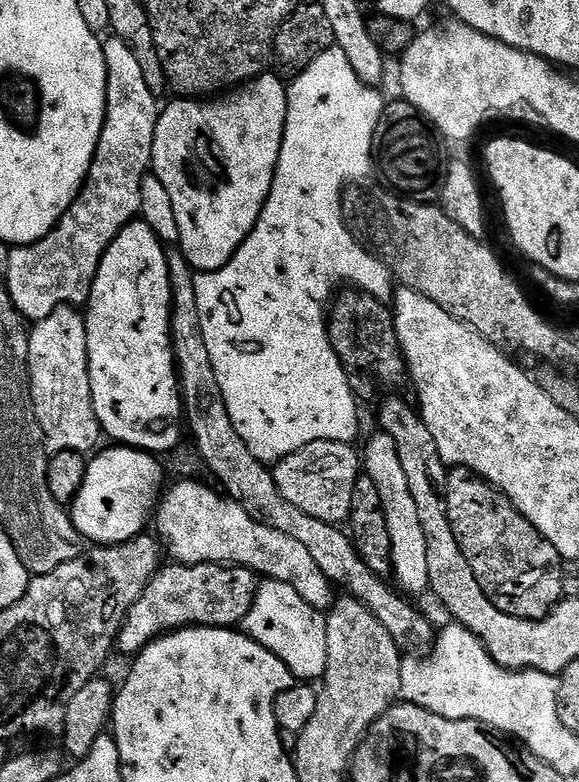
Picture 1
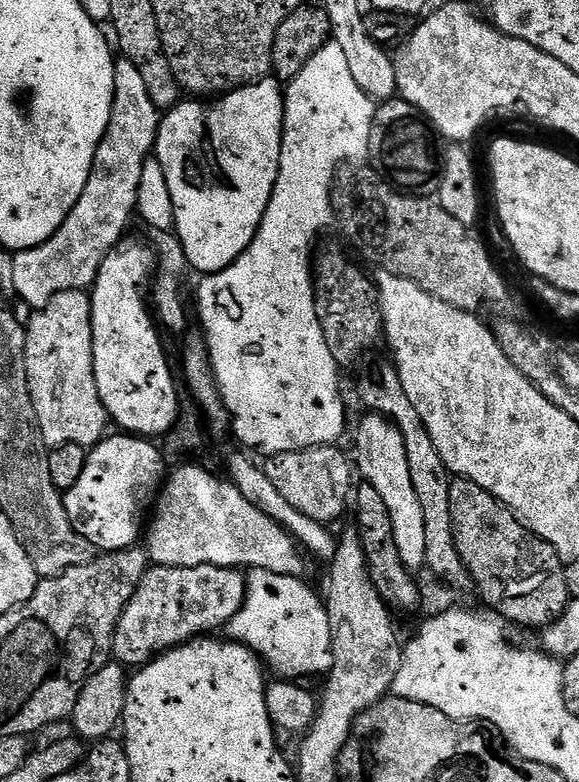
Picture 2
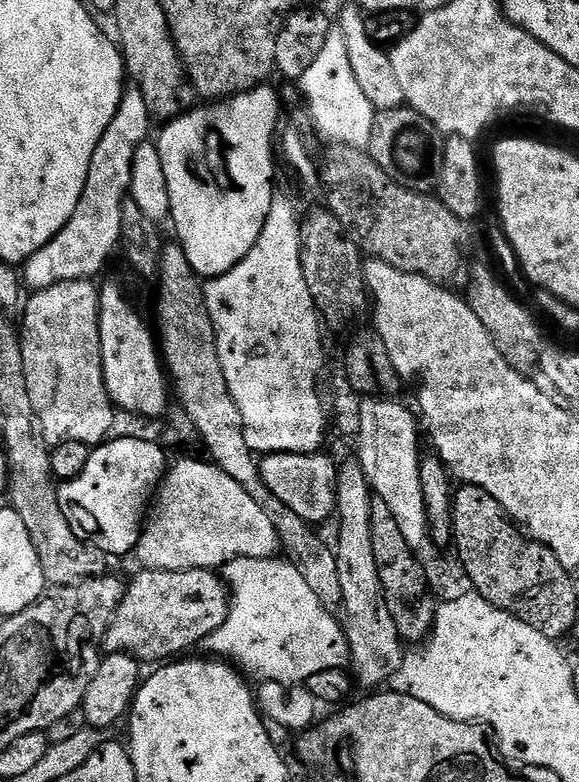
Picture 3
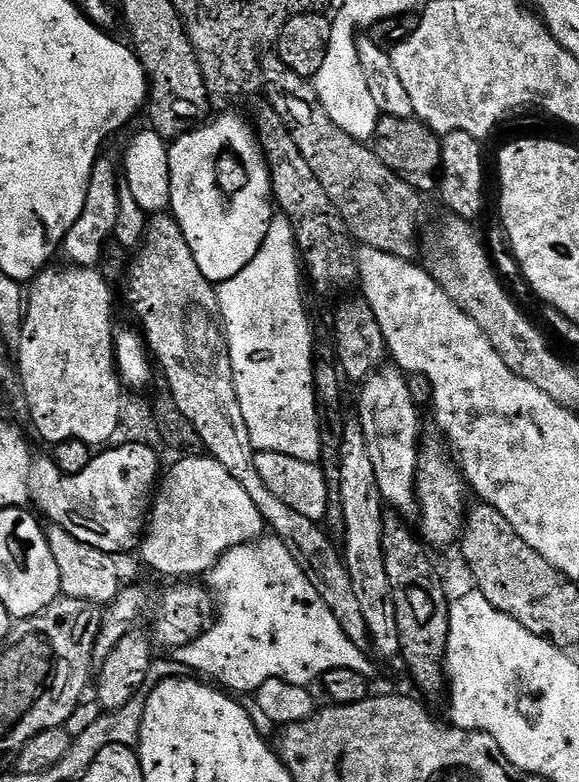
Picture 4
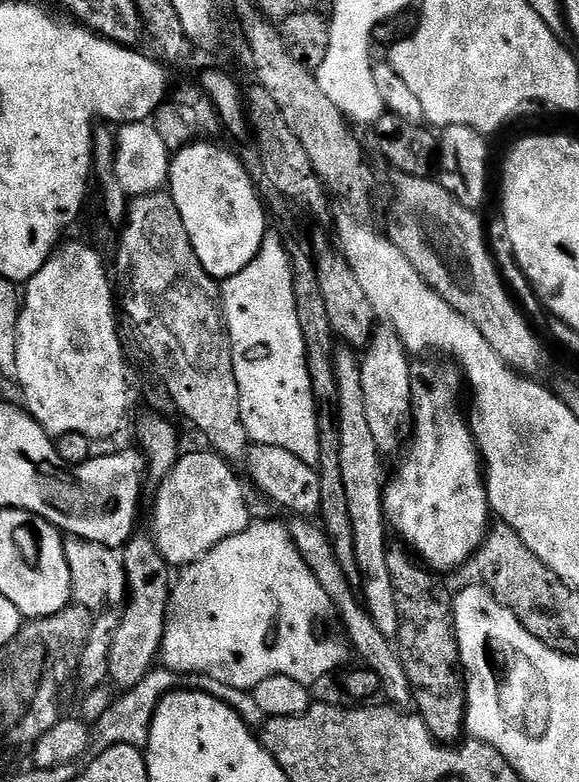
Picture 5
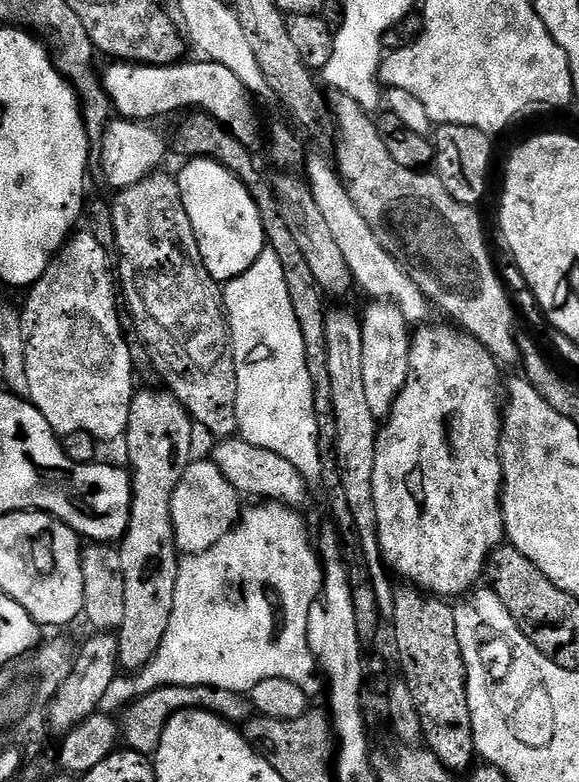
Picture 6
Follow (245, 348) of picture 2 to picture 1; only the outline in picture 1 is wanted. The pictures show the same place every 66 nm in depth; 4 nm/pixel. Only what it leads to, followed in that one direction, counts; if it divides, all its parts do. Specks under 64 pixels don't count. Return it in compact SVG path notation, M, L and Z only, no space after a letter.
M335 47L326 50L318 58L314 58L314 62L310 62L310 66L306 66L302 75L297 76L287 85L287 89L288 113L286 114L286 126L282 138L282 150L278 158L272 189L268 195L268 201L264 203L262 214L254 226L254 230L246 238L246 242L242 242L242 246L233 254L230 262L226 262L226 266L222 266L213 272L199 273L196 276L198 318L202 318L202 338L206 342L206 350L210 350L210 362L214 366L214 374L218 378L218 386L222 398L226 402L226 410L234 422L234 430L238 430L242 442L246 442L250 454L254 454L254 458L265 462L275 462L286 458L290 454L302 450L302 446L310 446L310 442L337 440L343 444L352 444L355 441L355 436L360 432L360 412L356 409L358 397L352 391L352 380L345 372L338 354L334 354L334 350L330 346L326 305L333 299L334 293L341 286L355 286L385 302L391 301L394 296L392 273L344 225L344 215L340 205L340 198L344 194L344 189L349 187L350 182L363 181L360 179L368 171L373 171L372 139L376 133L376 123L386 103L385 97L380 97L373 85L364 84L358 78L358 74L354 74L354 66L350 66L346 54L342 54Z

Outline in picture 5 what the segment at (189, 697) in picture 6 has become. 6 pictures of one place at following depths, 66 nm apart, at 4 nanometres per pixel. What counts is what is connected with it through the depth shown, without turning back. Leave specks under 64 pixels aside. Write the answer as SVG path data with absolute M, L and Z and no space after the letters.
M153 670L148 673L146 679L138 682L138 686L127 689L120 696L117 695L106 710L106 714L102 714L102 718L96 720L94 725L95 747L98 746L97 749L103 750L110 746L125 744L126 746L134 746L141 750L147 749L148 739L150 738L150 726L154 722L154 714L158 710L162 698L168 695L168 693L177 690L210 694L210 698L218 698L218 702L226 702L226 706L230 706L230 710L238 713L247 722L249 728L259 730L264 726L266 718L262 714L262 709L258 707L258 702L254 702L249 689L226 686L209 676Z

